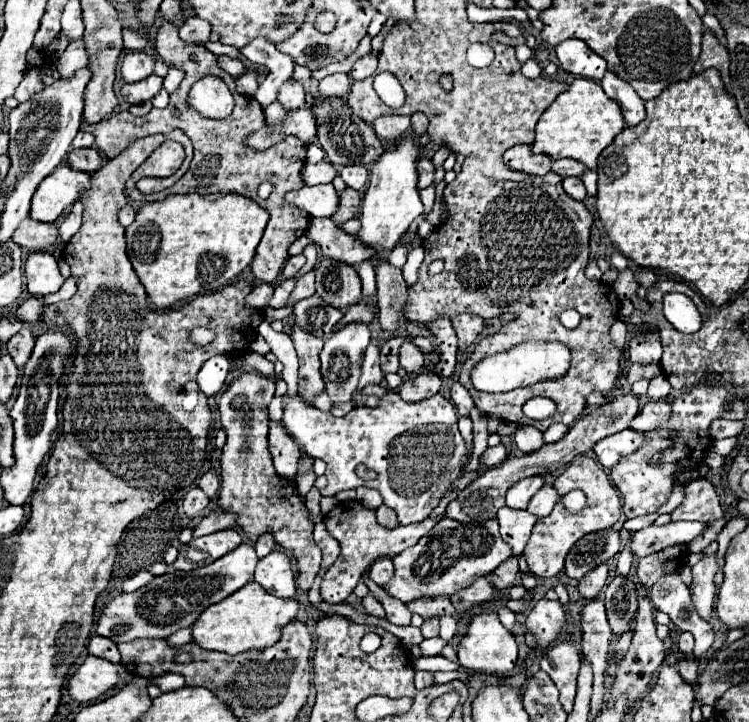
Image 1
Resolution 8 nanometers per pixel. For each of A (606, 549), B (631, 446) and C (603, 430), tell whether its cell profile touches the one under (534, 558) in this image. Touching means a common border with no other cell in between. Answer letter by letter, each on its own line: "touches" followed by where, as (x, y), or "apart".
A: touches (578, 540)
B: touches (601, 464)
C: touches (573, 459)

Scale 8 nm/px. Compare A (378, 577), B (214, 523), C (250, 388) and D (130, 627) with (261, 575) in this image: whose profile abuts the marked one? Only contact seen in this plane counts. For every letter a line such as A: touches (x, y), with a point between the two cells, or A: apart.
A: apart
B: apart
C: touches (287, 552)
D: touches (254, 568)

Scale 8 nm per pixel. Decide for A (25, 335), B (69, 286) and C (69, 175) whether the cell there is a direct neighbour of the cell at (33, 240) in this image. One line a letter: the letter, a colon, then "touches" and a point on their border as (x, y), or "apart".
A: apart
B: apart
C: touches (41, 220)

